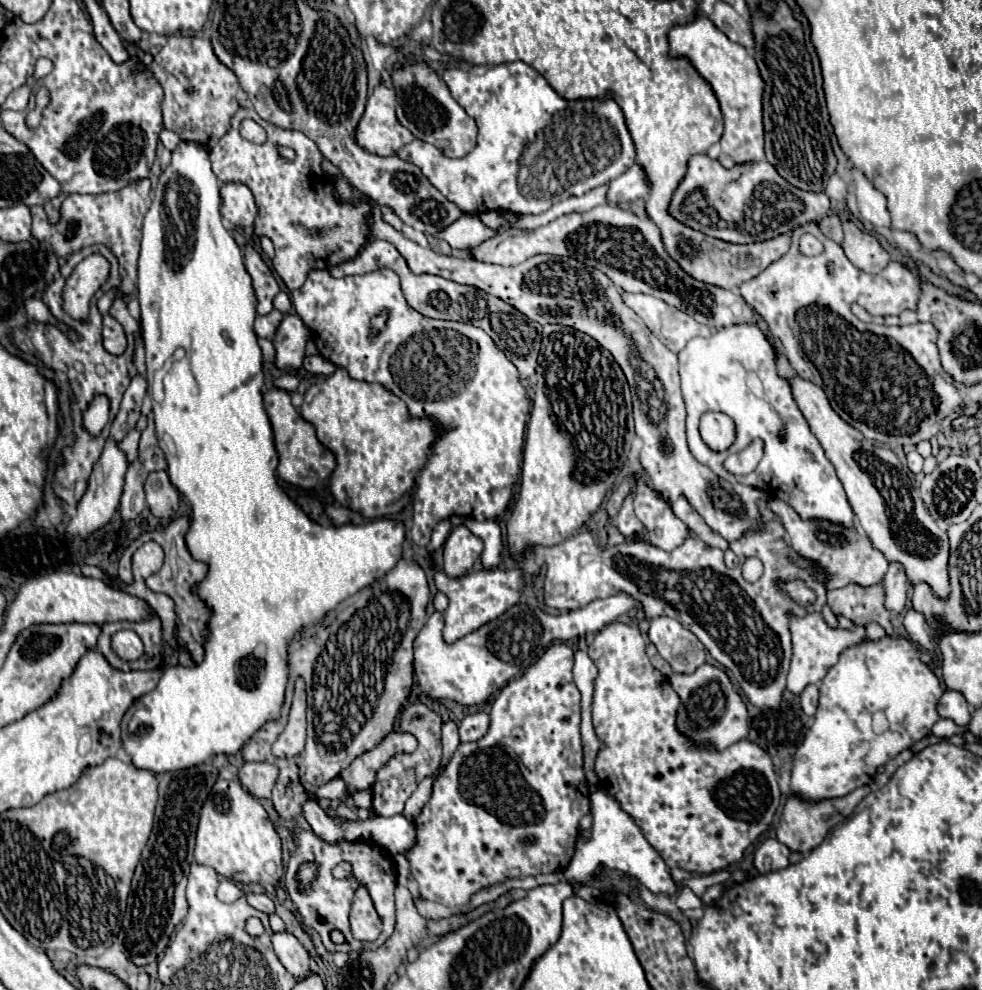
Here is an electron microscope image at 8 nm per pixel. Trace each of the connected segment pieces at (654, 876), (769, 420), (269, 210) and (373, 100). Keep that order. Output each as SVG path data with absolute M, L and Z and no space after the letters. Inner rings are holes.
M598 789L590 795L592 803L592 831L588 839L578 839L576 843L576 853L570 861L570 865L564 871L564 877L568 881L578 881L584 883L588 881L594 873L596 867L606 865L608 869L620 869L628 875L634 875L644 887L648 887L652 893L664 893L674 897L676 895L676 883L670 879L670 873L664 865L664 859L654 851L654 847L646 841L634 819L622 811L620 803L612 799L604 789Z
M750 323L732 325L714 331L708 339L694 337L678 353L682 395L686 405L686 437L690 453L708 465L720 479L730 483L744 483L786 501L802 519L828 519L844 527L852 527L854 511L846 499L844 487L836 477L832 463L826 459L818 439L812 435L802 417L790 385L776 373L776 349L768 335ZM708 411L720 411L732 417L736 425L736 439L726 455L746 449L754 439L762 439L764 455L754 473L736 477L722 467L724 453L712 453L702 441L698 423Z
M238 109L238 113L232 117L232 129L218 141L216 147L210 149L210 159L212 171L216 171L216 179L220 183L244 183L254 193L258 205L254 231L258 237L266 235L272 239L276 249L272 265L290 291L302 287L308 271L330 269L354 259L360 247L368 243L368 215L372 211L370 201L342 203L336 199L334 179L322 171L324 155L304 133L280 129L260 119L252 109ZM244 119L252 119L266 129L268 139L264 145L250 143L238 133L238 125ZM276 145L292 147L296 151L296 159L292 163L284 161L276 153ZM318 229L322 229L324 235L314 235Z
M378 85L366 101L364 115L354 131L356 143L374 155L390 157L410 143L414 135L396 119L396 93L392 87Z

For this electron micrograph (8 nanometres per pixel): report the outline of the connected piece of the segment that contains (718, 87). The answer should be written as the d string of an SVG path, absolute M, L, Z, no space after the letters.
M698 17L696 21L688 23L688 25L678 25L670 31L668 35L670 39L670 55L678 57L684 55L692 61L692 65L698 69L698 73L712 85L722 113L724 113L724 135L720 139L720 155L716 157L716 161L730 169L732 165L740 165L740 163L748 163L748 161L762 161L764 159L764 127L762 127L762 95L764 95L764 81L760 79L760 69L754 61L752 55L748 55L748 51L738 45L732 43L720 29L716 29L716 25L708 19L708 17Z

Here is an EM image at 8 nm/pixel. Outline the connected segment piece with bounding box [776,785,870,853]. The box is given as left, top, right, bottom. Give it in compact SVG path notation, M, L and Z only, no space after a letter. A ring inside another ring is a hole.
M858 787L856 791L840 797L840 799L822 799L822 801L804 801L798 795L790 795L786 797L786 803L782 805L782 819L780 819L780 827L776 829L778 833L778 841L782 841L790 851L798 851L798 853L808 853L814 847L818 847L822 843L822 839L826 837L826 833L830 831L830 827L846 821L854 807L870 793L870 787Z

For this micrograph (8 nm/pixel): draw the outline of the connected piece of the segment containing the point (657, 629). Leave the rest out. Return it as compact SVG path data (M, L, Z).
M672 617L650 619L648 637L656 645L658 653L670 663L676 673L692 673L706 661L704 645L698 637L682 627Z

